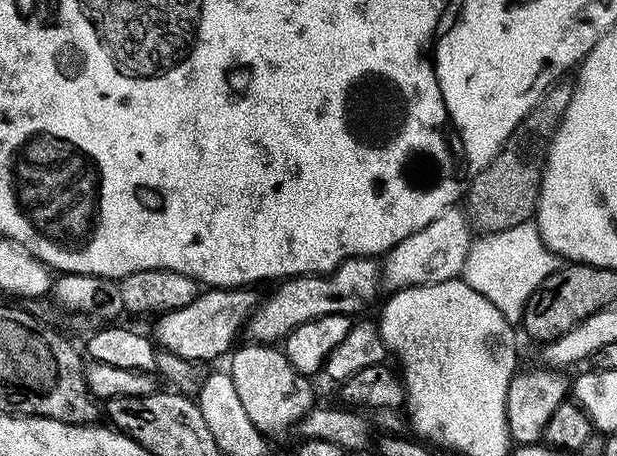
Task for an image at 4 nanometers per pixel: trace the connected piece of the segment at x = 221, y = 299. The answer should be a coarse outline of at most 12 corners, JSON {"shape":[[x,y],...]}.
{"shape":[[211,287],[161,313],[153,341],[184,359],[233,349],[260,303],[251,287]]}

